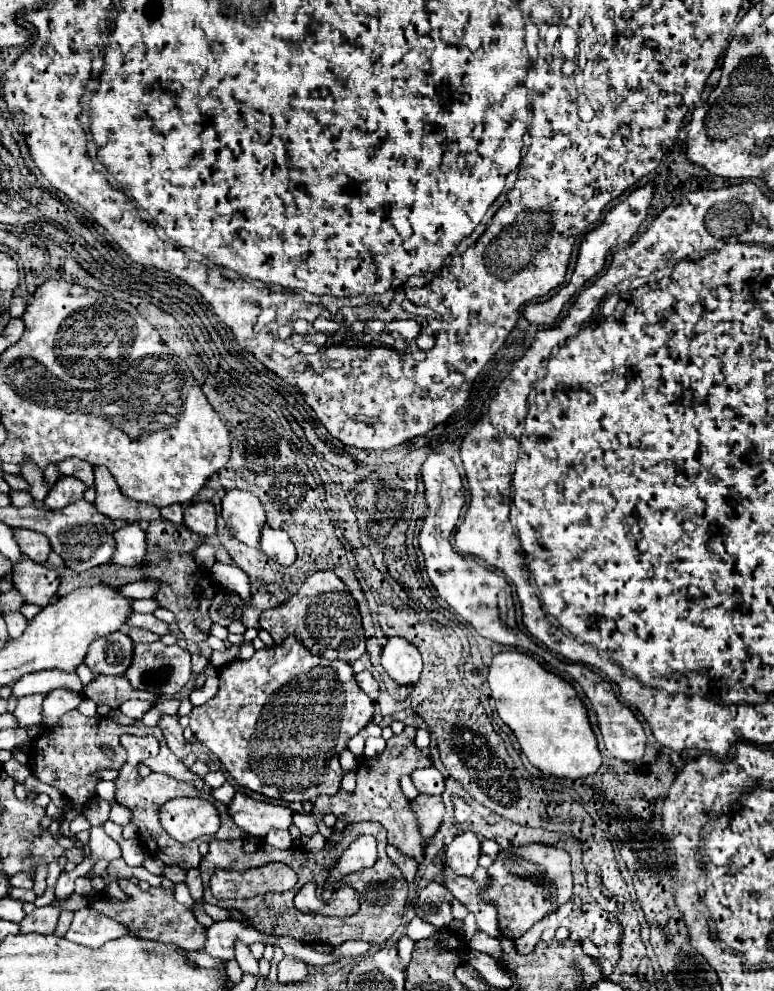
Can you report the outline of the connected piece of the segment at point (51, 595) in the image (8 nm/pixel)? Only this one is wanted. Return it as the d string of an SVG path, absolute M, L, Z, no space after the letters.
M23 556L23 560L15 566L13 578L25 602L31 602L43 608L45 604L51 604L57 596L59 574L53 568L45 564L37 564L27 556Z

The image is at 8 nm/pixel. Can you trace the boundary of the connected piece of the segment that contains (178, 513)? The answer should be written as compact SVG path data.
M171 504L161 508L161 516L173 524L183 524L183 508L179 504Z

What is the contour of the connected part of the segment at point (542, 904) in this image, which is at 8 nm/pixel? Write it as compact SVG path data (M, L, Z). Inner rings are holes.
M547 844L503 848L487 872L491 882L483 890L483 898L497 906L499 932L509 940L523 936L535 922L567 904L573 894L569 854Z

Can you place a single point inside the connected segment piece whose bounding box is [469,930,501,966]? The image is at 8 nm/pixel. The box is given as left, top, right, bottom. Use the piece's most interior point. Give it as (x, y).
(486, 944)

